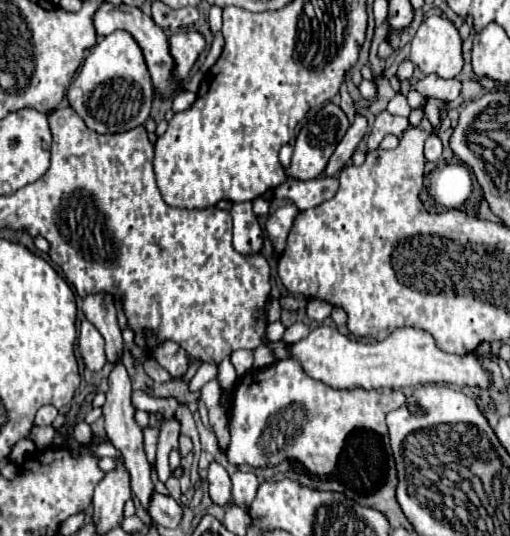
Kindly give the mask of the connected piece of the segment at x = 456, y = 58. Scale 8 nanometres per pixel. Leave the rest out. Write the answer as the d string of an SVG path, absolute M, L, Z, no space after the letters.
M427 17L423 25L417 29L413 41L411 41L411 55L409 59L413 65L425 73L425 75L439 75L441 79L453 79L461 67L463 67L463 57L461 57L461 37L455 25L447 17Z

